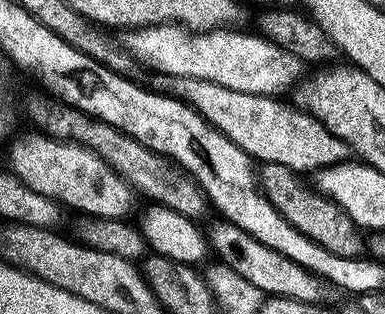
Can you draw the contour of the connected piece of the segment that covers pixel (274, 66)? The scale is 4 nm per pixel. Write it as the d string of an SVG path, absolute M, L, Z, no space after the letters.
M170 22L129 30L123 36L122 42L139 64L147 63L156 72L170 79L192 77L218 83L233 91L275 98L291 88L290 93L298 85L297 81L303 80L304 62L296 55L282 50L264 36L256 33L248 35L238 31L227 27L195 33Z

